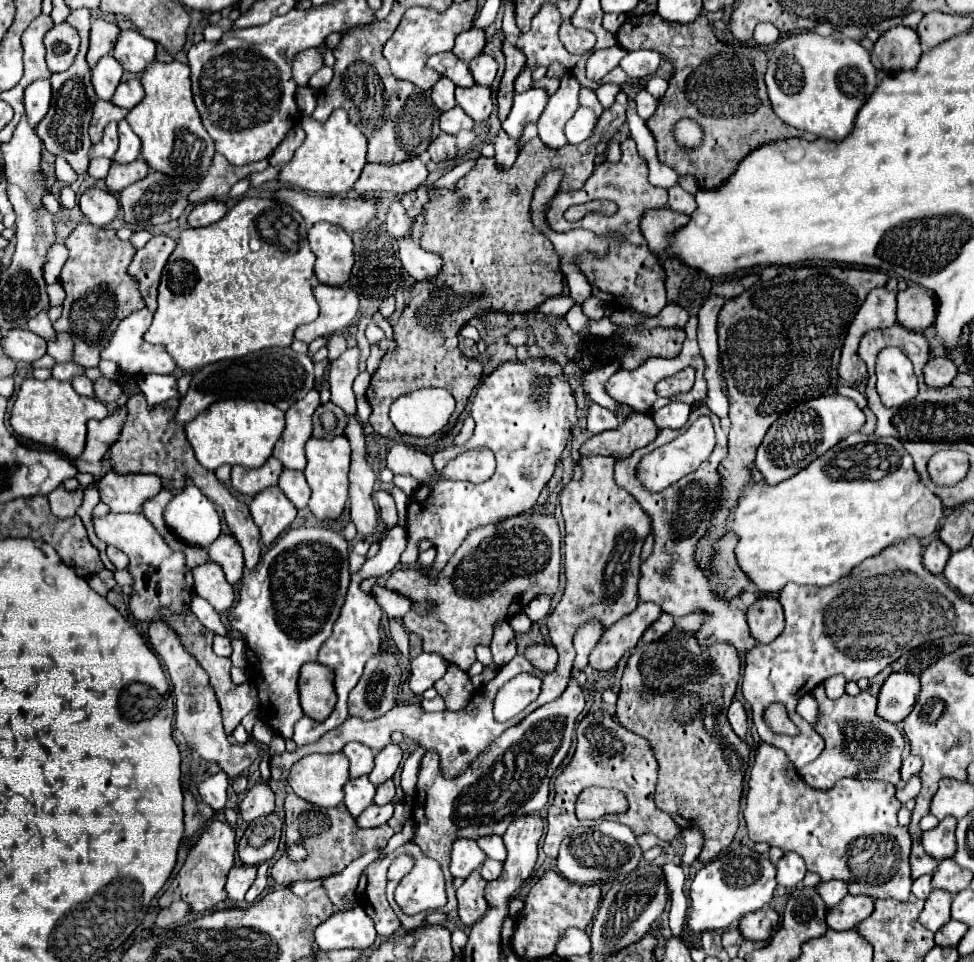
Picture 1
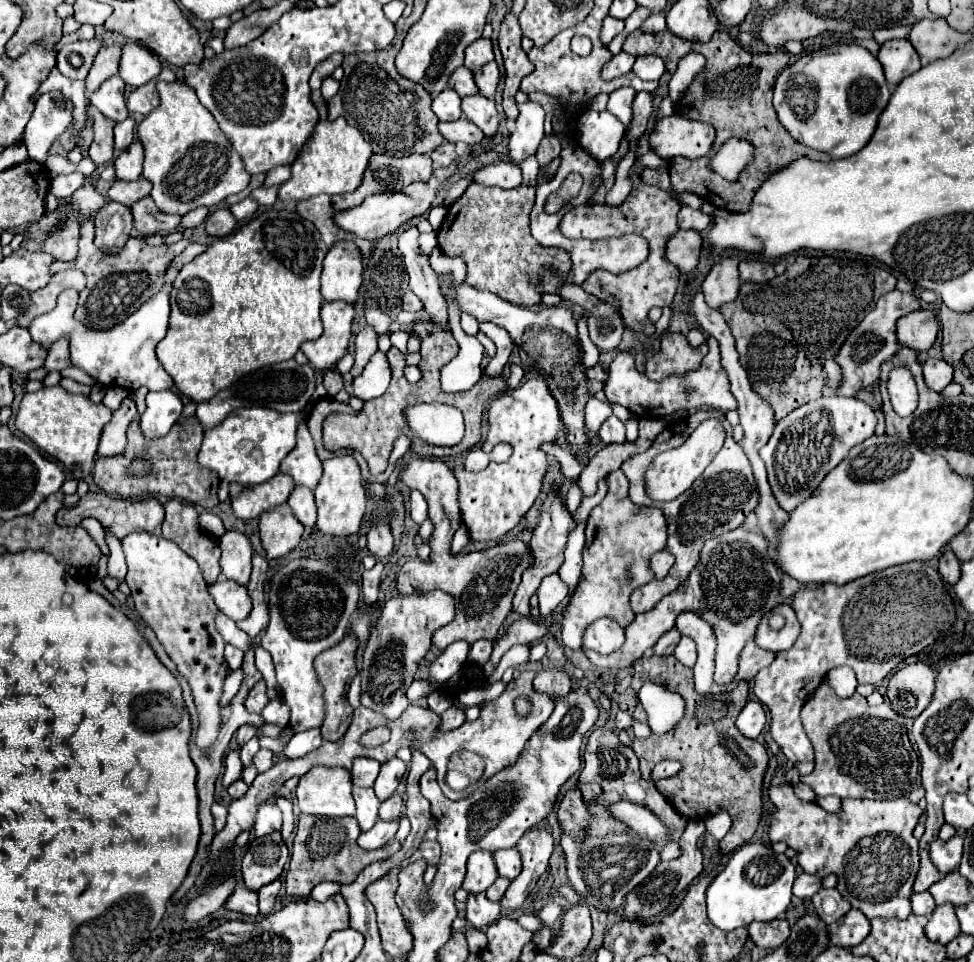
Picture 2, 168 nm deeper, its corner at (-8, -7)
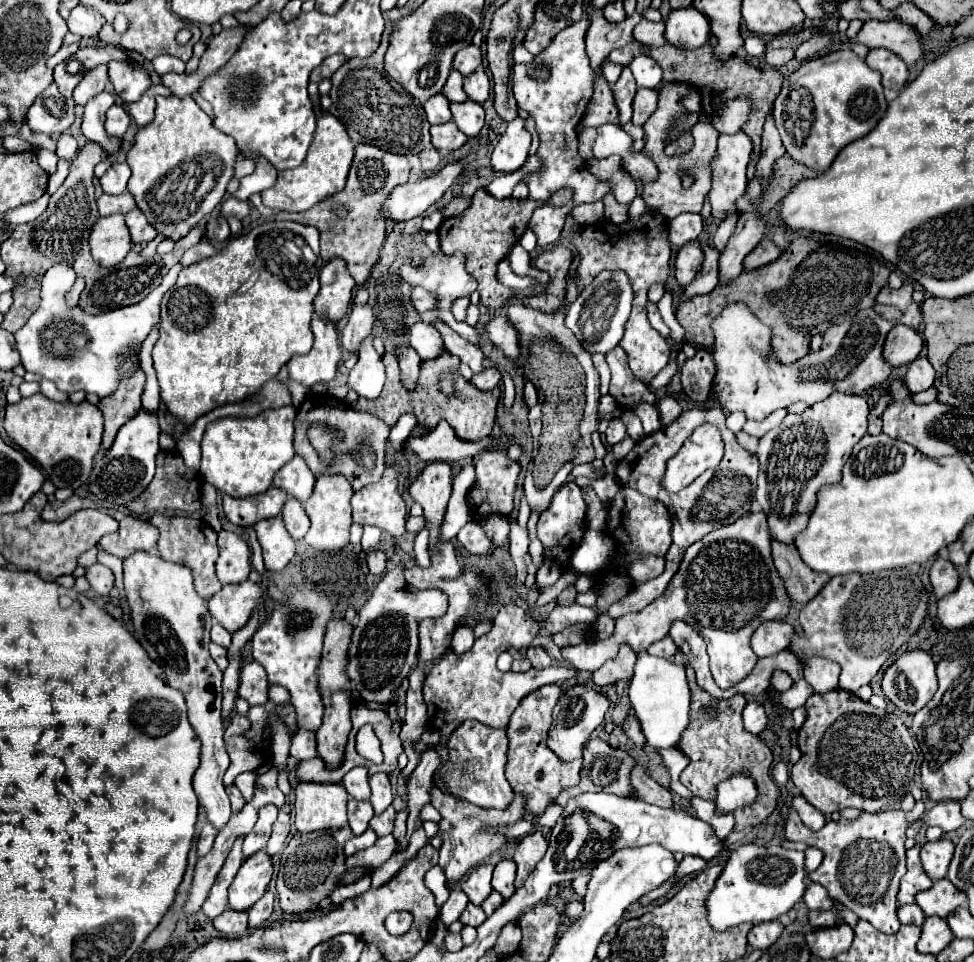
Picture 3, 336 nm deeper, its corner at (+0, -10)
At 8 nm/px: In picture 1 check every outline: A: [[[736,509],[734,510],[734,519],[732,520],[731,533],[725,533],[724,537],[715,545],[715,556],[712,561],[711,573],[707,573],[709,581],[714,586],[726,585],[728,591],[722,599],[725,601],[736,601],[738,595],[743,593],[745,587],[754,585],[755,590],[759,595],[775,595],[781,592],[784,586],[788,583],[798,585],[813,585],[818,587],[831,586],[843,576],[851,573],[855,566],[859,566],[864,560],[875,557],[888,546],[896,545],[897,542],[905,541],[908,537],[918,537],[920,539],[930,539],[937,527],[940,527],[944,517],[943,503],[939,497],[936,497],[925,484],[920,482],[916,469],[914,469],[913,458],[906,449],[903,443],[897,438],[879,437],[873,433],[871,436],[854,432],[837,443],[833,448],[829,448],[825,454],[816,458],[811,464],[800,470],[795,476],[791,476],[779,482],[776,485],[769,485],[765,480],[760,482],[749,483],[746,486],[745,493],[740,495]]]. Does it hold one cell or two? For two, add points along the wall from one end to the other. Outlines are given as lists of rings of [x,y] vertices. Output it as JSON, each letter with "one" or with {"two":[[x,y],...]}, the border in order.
{"A":{"two":[[732,532],[736,539],[733,549],[736,564],[751,584]]}}

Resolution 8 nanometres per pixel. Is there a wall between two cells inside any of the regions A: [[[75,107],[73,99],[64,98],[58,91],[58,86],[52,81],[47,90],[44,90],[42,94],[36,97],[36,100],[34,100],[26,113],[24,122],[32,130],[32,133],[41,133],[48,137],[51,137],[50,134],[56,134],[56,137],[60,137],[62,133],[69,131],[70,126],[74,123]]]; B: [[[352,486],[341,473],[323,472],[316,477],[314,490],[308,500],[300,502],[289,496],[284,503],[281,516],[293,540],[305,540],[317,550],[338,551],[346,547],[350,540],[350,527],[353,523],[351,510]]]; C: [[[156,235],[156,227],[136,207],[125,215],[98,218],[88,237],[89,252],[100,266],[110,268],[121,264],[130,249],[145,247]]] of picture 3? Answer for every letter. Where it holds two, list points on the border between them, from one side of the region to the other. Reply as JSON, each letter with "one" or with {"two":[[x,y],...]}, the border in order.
{"A":"one","B":{"two":[[303,503],[303,509],[310,521],[309,528],[303,538]]},"C":{"two":[[125,215],[125,225],[128,228],[130,242],[134,247]]}}

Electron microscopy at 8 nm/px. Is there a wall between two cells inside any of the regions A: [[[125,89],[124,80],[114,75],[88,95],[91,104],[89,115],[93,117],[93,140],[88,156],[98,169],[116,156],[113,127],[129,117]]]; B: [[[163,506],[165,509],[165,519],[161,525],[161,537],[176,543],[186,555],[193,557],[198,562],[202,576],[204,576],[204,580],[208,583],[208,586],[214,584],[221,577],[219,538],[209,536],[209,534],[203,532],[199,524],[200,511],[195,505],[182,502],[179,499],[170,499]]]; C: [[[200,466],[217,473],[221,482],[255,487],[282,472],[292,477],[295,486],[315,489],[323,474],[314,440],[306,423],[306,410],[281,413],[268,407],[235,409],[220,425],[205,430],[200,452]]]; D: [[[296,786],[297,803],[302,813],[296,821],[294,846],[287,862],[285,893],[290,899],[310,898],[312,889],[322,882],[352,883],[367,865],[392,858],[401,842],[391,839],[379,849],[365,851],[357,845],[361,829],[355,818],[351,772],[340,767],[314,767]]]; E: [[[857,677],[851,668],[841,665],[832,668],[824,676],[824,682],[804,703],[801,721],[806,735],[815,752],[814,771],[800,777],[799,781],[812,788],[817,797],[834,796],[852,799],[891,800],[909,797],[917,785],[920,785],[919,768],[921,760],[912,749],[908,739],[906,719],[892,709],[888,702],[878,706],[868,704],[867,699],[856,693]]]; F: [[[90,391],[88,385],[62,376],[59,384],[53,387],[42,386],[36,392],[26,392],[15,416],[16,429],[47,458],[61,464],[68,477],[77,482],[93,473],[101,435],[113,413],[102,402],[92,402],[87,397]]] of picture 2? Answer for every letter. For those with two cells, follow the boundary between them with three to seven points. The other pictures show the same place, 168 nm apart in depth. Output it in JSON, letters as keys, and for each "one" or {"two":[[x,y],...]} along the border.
{"A":{"two":[[91,107],[95,107],[114,123]]},"B":"one","C":{"two":[[305,419],[297,426],[295,445],[281,461],[278,468],[279,471]]},"D":{"two":[[301,814],[328,817],[354,816]]},"E":{"two":[[823,682],[843,697],[850,696],[855,692]]},"F":{"two":[[58,385],[68,392],[80,393],[86,396]]}}

